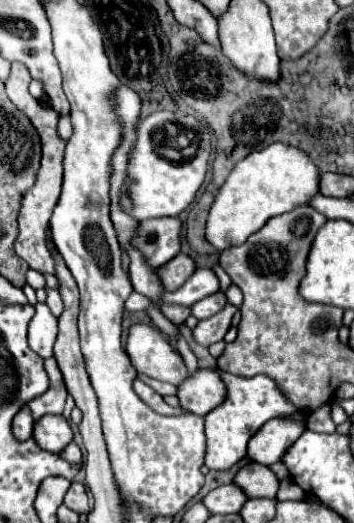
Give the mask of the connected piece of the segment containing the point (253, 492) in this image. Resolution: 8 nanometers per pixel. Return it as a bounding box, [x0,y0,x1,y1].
[233,463,279,499]

